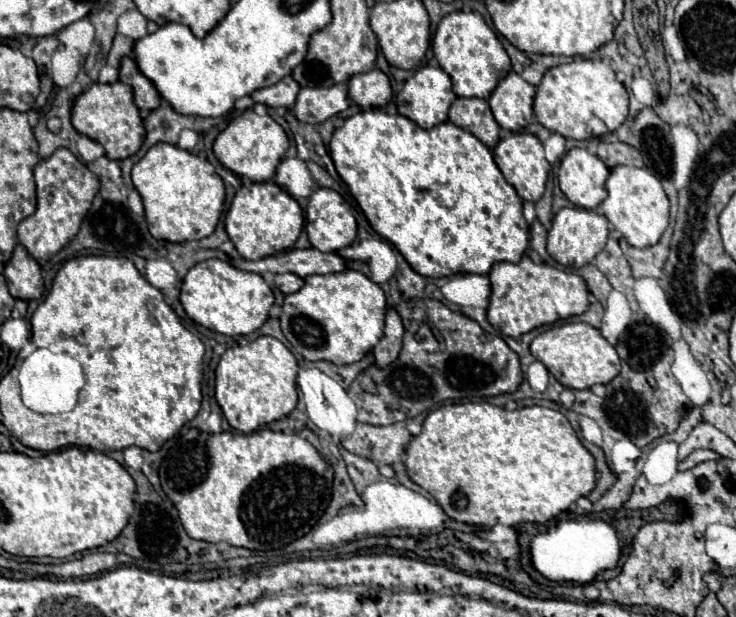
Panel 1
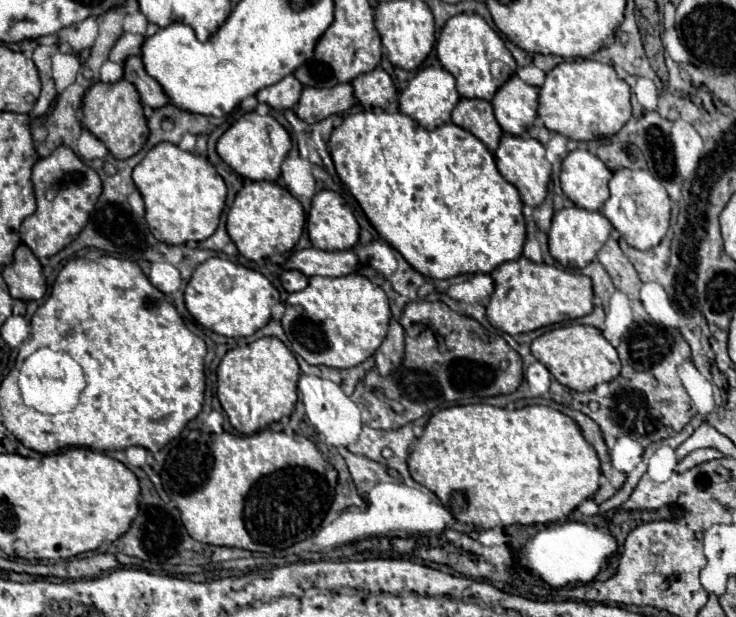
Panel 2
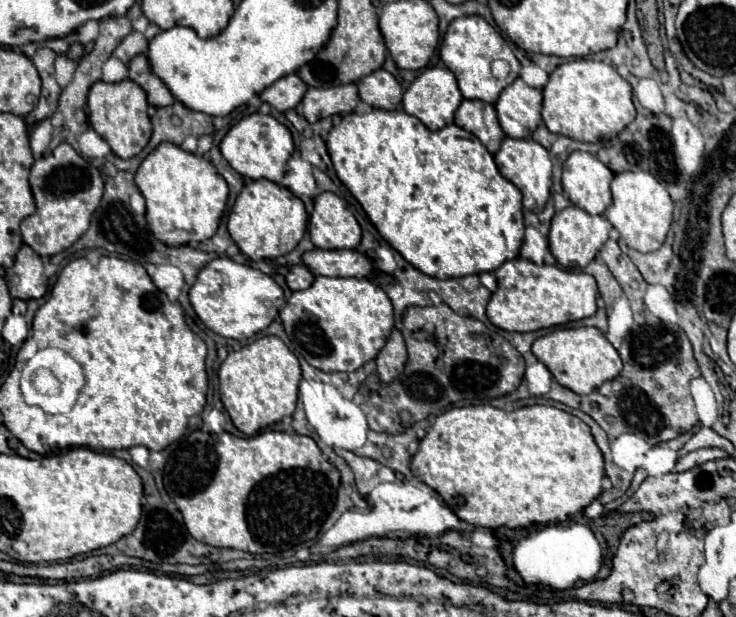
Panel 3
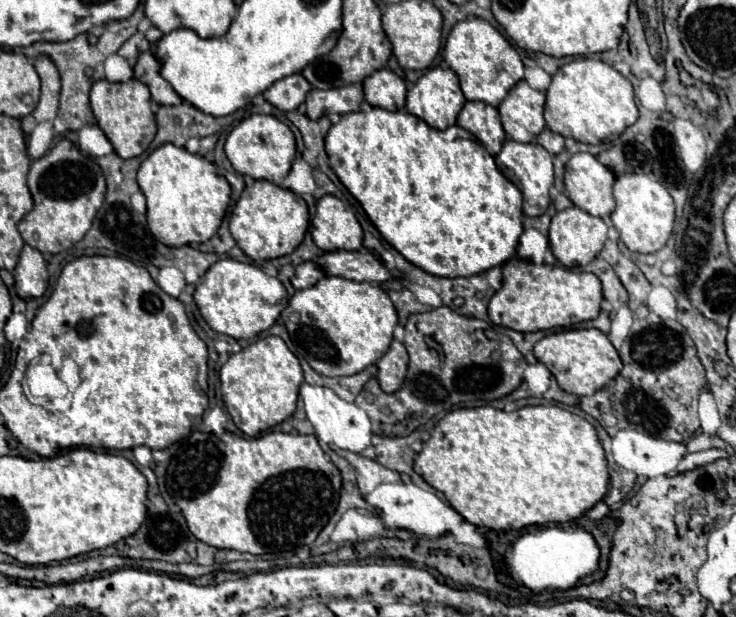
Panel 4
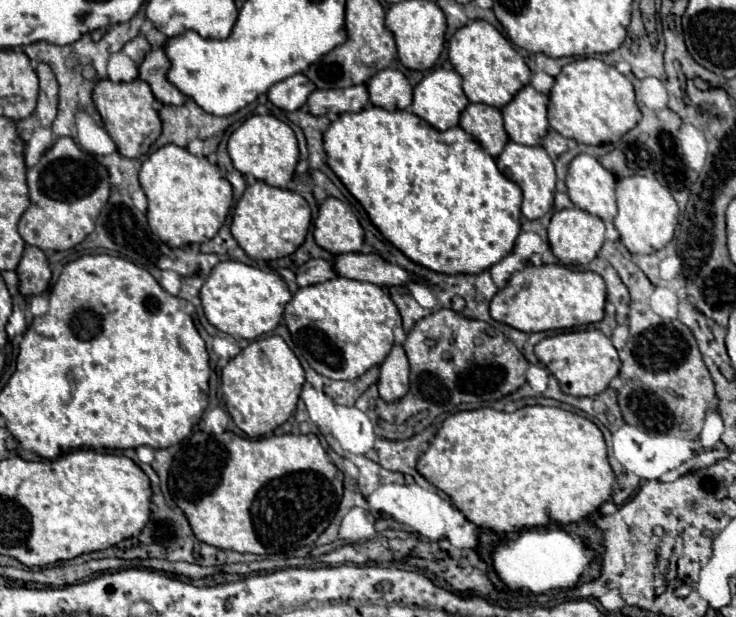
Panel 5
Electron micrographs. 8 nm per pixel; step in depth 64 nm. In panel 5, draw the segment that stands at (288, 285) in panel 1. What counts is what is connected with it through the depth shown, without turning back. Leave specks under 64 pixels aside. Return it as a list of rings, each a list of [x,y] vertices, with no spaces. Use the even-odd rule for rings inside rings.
[[[308,260],[304,266],[298,268],[296,284],[300,288],[304,288],[304,286],[318,284],[318,282],[326,282],[334,276],[336,276],[336,272],[334,272],[330,260]]]

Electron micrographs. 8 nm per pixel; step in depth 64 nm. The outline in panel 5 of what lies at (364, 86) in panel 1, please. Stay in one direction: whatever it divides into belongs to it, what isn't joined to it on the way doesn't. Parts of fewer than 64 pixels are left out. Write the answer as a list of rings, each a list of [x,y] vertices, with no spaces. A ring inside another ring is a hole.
[[[386,68],[374,74],[368,82],[368,96],[374,106],[384,110],[406,110],[412,102],[412,86],[398,70]]]

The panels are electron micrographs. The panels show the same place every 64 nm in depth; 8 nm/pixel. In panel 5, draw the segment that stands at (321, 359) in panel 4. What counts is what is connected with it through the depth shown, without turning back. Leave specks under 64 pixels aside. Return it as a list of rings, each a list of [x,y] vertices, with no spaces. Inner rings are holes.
[[[336,276],[300,288],[286,304],[284,322],[306,362],[332,380],[352,380],[380,364],[394,344],[394,328],[402,324],[390,296],[376,284]]]

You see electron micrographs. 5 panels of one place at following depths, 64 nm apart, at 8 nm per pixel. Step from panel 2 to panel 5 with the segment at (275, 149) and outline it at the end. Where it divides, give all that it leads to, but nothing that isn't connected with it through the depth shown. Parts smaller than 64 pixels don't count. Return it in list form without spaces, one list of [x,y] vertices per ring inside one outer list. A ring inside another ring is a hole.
[[[254,114],[232,132],[228,140],[228,154],[234,162],[234,168],[244,176],[254,176],[256,180],[264,180],[266,184],[286,188],[286,182],[292,178],[298,162],[298,142],[286,122],[270,114]]]

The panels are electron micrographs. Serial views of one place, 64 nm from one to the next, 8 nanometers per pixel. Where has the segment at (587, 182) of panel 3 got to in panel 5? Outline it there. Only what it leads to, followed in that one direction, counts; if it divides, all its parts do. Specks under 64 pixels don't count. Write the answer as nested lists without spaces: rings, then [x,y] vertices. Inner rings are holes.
[[[578,154],[566,174],[568,196],[580,210],[586,210],[604,222],[616,216],[616,176],[608,172],[594,156]]]

